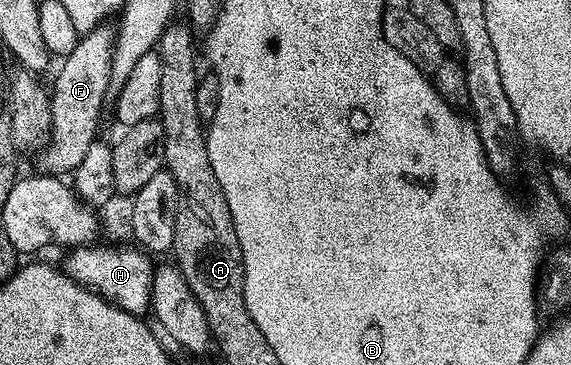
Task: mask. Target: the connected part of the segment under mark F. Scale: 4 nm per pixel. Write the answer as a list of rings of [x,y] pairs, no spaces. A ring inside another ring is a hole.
[[[112,24],[96,25],[91,32],[78,40],[75,51],[61,62],[54,85],[51,85],[51,131],[47,144],[40,150],[40,167],[49,175],[72,174],[83,163],[87,147],[98,140],[97,124],[101,121],[101,108],[105,96],[111,93],[111,63],[113,48],[117,42],[117,30]]]

